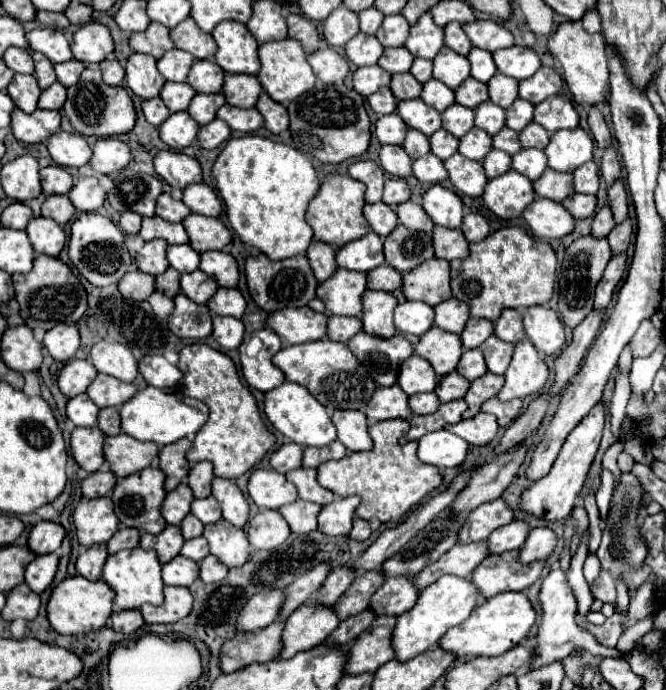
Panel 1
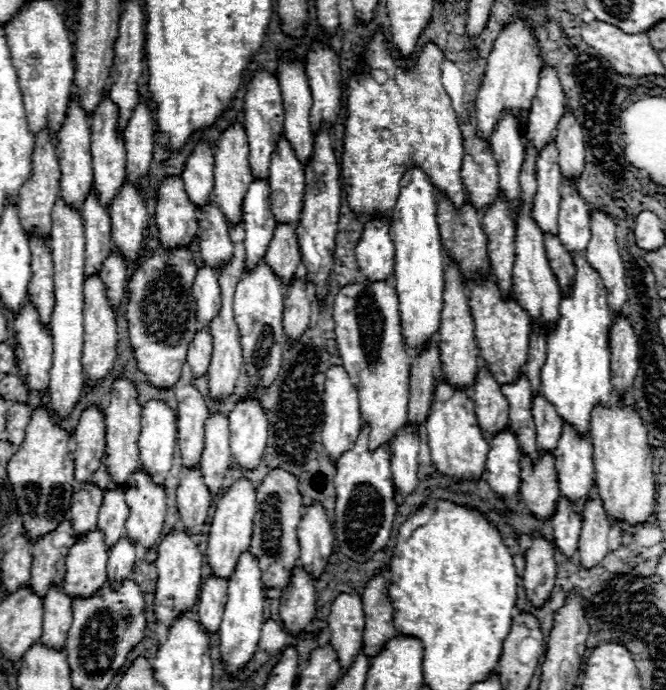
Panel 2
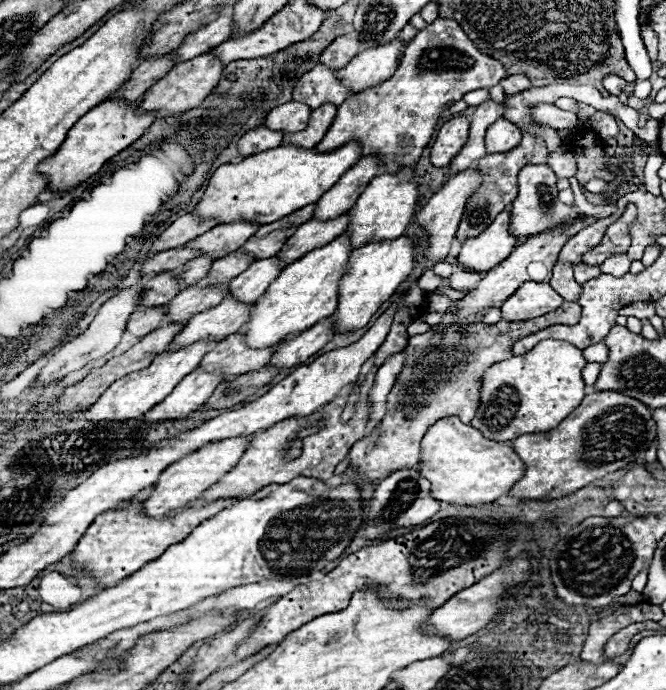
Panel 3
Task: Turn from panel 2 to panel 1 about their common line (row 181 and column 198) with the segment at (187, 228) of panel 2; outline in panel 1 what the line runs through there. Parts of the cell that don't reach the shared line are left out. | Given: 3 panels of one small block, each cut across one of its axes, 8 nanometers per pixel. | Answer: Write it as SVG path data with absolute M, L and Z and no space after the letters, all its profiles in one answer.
M174 150L158 152L154 156L154 168L156 168L156 174L172 188L182 190L188 184L202 182L200 164L182 152L174 152Z

